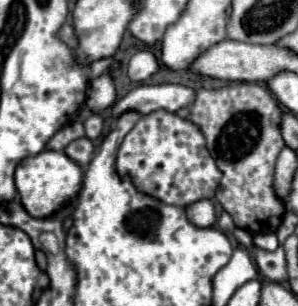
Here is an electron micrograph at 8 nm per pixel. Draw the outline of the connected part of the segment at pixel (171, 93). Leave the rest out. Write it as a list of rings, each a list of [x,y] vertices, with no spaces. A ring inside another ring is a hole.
[[[162,83],[162,85],[140,85],[132,89],[126,97],[116,101],[112,107],[112,117],[124,115],[126,111],[136,111],[140,115],[150,115],[154,111],[170,111],[176,113],[182,107],[194,103],[194,91],[184,85]]]

